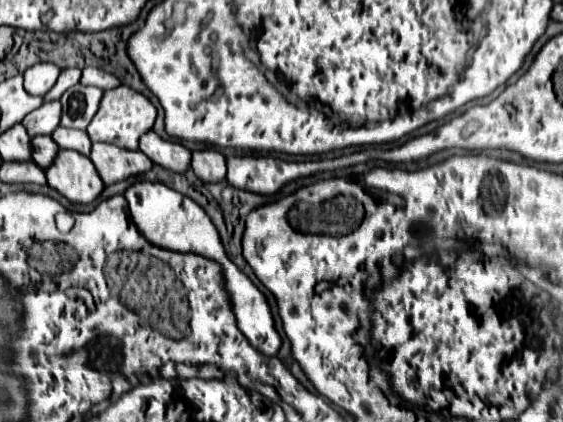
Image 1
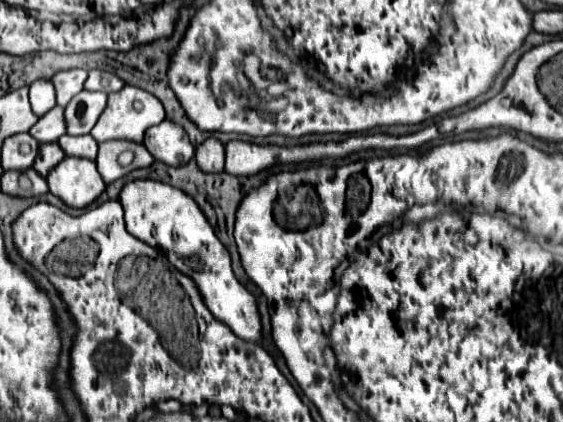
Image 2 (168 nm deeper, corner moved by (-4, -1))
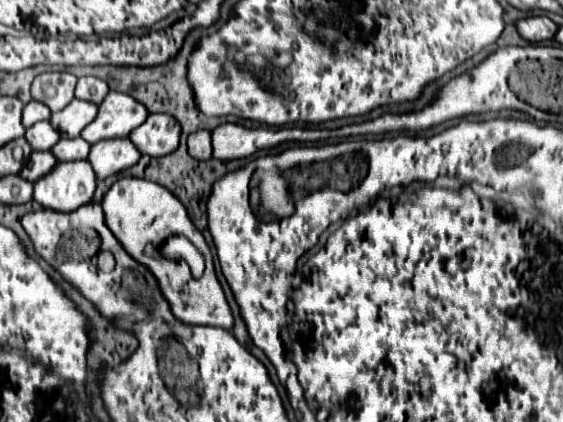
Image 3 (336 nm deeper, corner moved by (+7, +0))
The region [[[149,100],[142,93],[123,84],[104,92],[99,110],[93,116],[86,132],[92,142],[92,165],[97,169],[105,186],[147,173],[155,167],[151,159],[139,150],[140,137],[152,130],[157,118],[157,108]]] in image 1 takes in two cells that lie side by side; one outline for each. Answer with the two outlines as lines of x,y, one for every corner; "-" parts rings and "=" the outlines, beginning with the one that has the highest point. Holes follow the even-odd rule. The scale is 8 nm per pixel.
123,84
104,92
99,110
86,130
91,142
111,143
130,151
139,150
140,137
152,130
157,118
157,108
149,100
142,93
=
92,142
90,158
105,186
147,173
155,167
141,150
130,151
111,143

